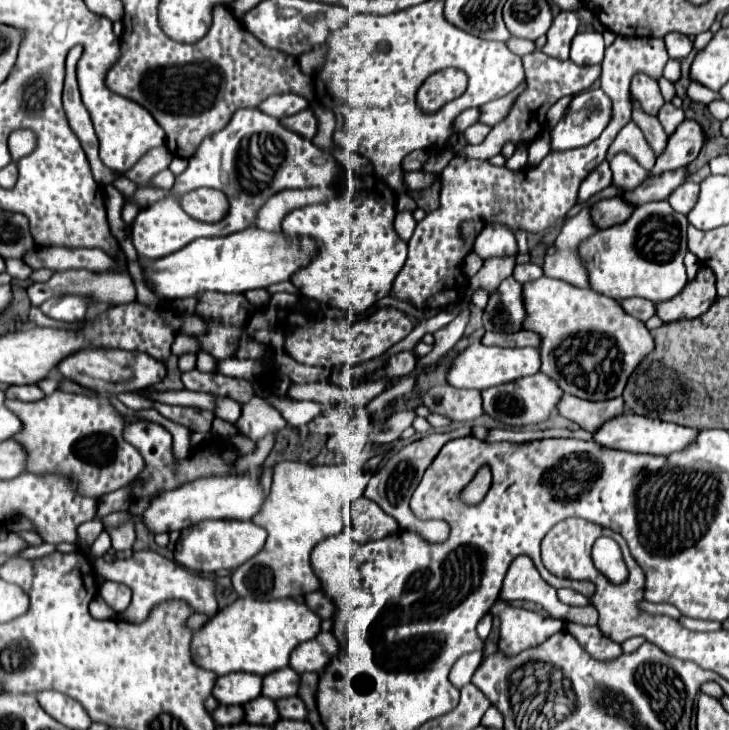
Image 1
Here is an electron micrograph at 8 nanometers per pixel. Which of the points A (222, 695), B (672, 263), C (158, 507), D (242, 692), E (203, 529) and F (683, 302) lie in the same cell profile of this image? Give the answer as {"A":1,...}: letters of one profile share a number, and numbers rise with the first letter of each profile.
{"A":1,"B":2,"C":3,"D":1,"E":4,"F":5}

